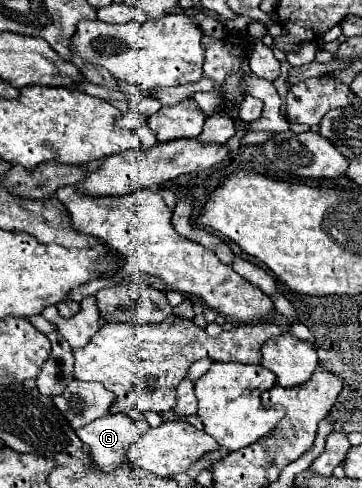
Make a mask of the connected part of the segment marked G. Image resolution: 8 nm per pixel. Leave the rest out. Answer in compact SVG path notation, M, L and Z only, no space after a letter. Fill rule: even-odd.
M109 414L75 430L91 458L103 472L113 472L127 460L127 450L139 440L135 422L127 414Z

